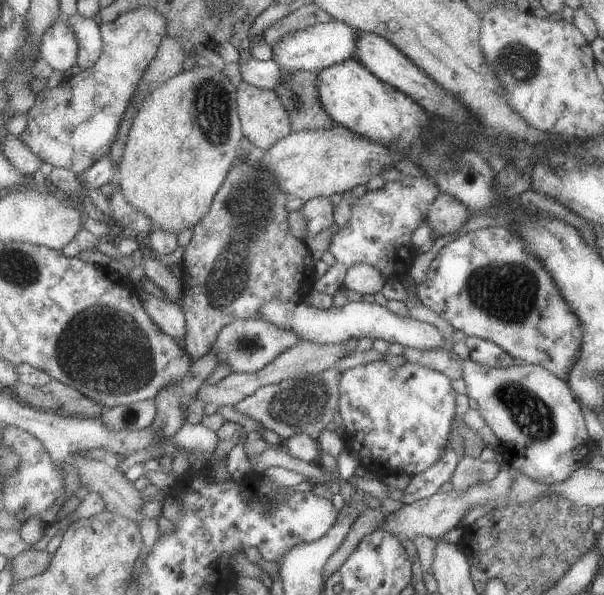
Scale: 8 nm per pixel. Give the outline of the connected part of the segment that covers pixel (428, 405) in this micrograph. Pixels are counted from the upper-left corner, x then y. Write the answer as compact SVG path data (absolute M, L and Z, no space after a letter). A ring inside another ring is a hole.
M372 360L368 364L362 364L362 366L356 366L354 368L346 369L342 371L340 376L340 386L338 386L338 412L343 420L343 425L340 431L345 439L345 444L350 452L356 452L361 458L361 464L369 469L376 470L379 473L385 475L388 473L406 473L409 476L417 475L424 472L429 466L432 466L435 462L438 462L446 450L446 444L450 442L450 426L452 426L452 420L454 420L454 408L456 408L457 392L452 388L452 380L448 378L444 373L430 370L430 368L424 368L416 364L410 364L406 362L400 367L393 367L386 363L384 360Z

